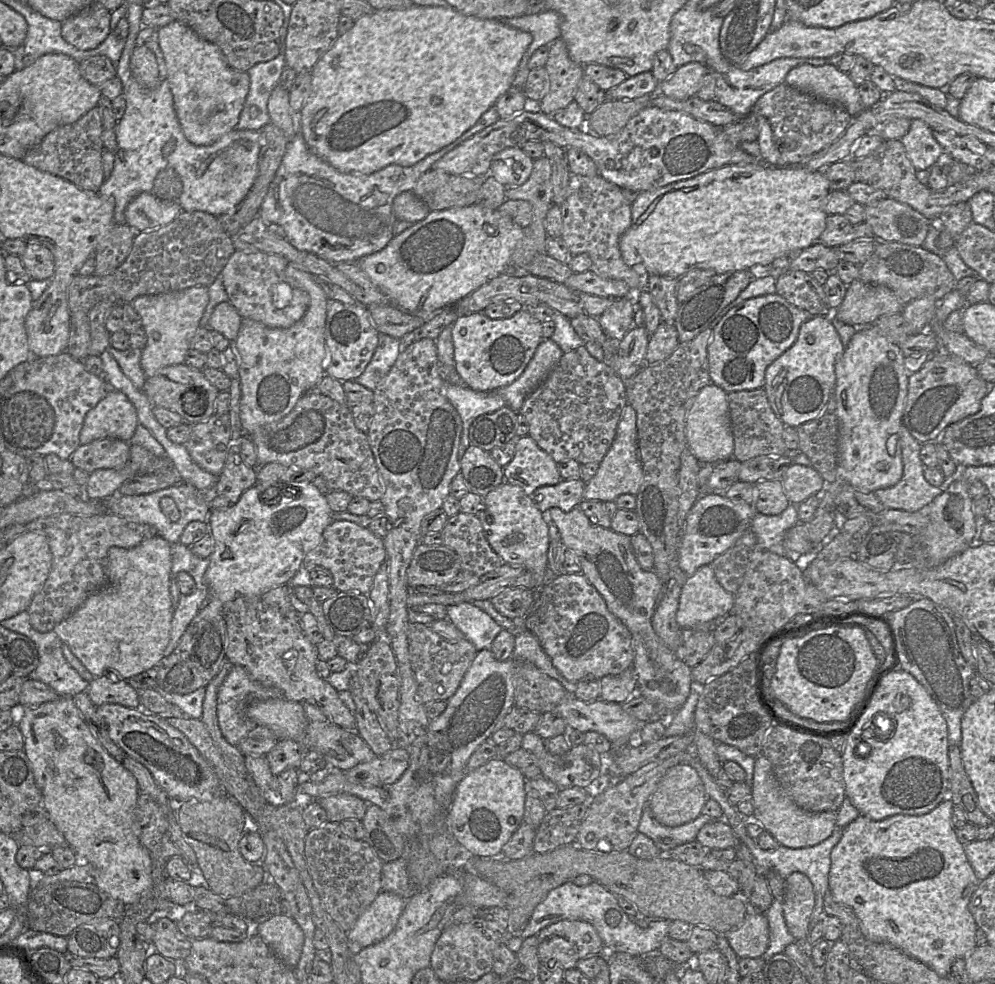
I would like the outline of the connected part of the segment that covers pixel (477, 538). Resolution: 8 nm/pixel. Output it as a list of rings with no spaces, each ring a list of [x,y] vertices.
[[[459,512],[448,517],[441,534],[442,545],[459,556],[462,571],[481,577],[503,564],[488,543],[477,515]]]

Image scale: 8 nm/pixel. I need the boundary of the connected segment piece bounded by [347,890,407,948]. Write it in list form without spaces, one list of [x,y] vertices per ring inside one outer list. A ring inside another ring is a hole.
[[[381,890],[347,932],[351,945],[365,948],[386,938],[394,930],[406,902],[398,894]]]

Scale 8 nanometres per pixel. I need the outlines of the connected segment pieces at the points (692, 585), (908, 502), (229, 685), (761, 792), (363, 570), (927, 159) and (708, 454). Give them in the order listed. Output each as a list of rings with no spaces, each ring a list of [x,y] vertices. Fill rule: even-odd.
[[[709,565],[688,577],[682,587],[676,622],[684,631],[694,631],[720,621],[732,612],[734,595],[726,592],[716,580]]]
[[[902,424],[899,429],[903,475],[892,487],[878,489],[873,494],[886,509],[918,512],[943,493],[924,477],[925,465],[920,458],[922,445]]]
[[[233,666],[218,690],[216,703],[218,726],[229,744],[237,746],[256,726],[246,715],[247,706],[254,701],[264,701],[269,698],[283,698],[283,694],[277,688],[265,687],[254,681],[242,666]]]
[[[763,755],[755,758],[751,783],[752,819],[760,823],[764,830],[770,833],[779,845],[787,848],[812,847],[829,838],[837,828],[836,813],[809,812],[796,805],[778,783],[770,761]]]
[[[334,520],[324,529],[318,545],[306,554],[302,565],[309,571],[315,566],[327,568],[337,591],[358,591],[368,596],[375,575],[385,560],[383,538],[373,534],[368,527],[359,526],[352,521]]]
[[[911,120],[908,132],[900,141],[916,170],[929,170],[945,157],[943,147],[933,136],[932,128],[922,120]]]
[[[713,383],[703,387],[688,411],[685,431],[688,449],[700,463],[719,463],[733,458],[734,440],[727,393]]]

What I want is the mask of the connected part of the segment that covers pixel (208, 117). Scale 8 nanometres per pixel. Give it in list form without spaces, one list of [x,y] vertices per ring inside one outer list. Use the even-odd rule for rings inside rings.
[[[177,20],[156,30],[167,66],[167,80],[173,95],[175,112],[185,137],[195,146],[216,142],[224,134],[236,128],[249,91],[249,75],[247,72],[231,68],[217,45],[201,38],[191,28]]]

